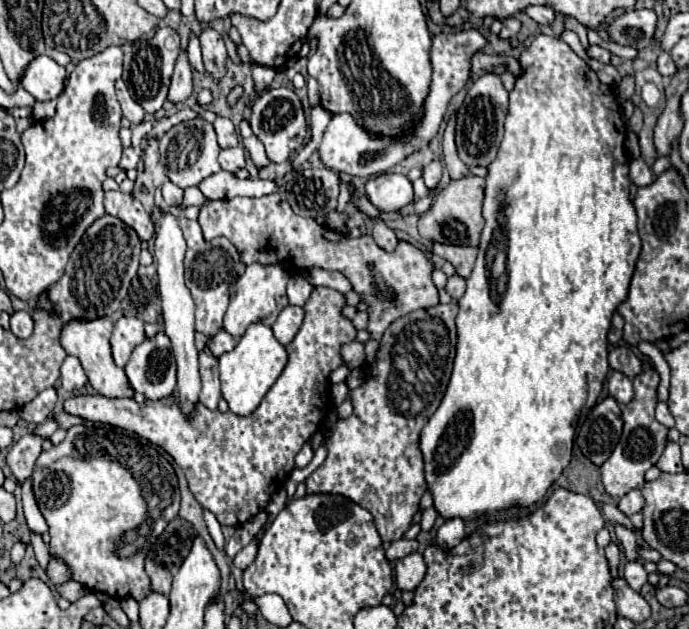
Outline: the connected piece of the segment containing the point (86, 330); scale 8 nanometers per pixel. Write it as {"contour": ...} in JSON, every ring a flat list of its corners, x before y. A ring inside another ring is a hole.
{"contour":[[98,318,96,322,70,322,68,326,64,326,62,330,62,346,70,356,76,356,92,384,92,388,102,394,102,396,110,396,110,398,132,398,134,390,124,374,122,368,118,368,112,360,112,352,110,352,110,334,112,334,112,320,110,318]]}

